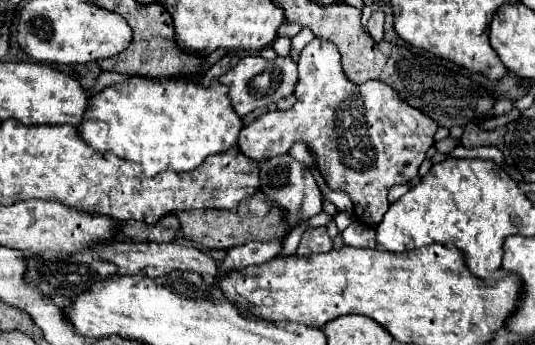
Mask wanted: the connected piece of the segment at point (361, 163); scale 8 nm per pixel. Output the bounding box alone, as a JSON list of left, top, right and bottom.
[239,37,437,227]

